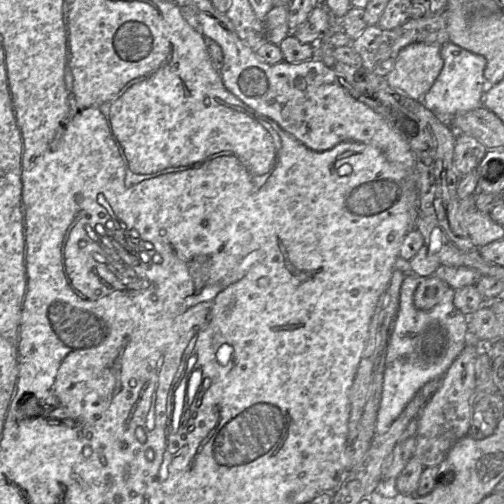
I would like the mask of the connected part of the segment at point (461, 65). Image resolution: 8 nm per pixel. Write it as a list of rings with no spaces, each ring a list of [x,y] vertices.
[[[452,42],[443,44],[440,54],[443,67],[432,87],[422,97],[421,102],[439,120],[450,125],[450,120],[456,114],[473,110],[483,104],[484,94],[488,87],[484,78],[486,59]]]

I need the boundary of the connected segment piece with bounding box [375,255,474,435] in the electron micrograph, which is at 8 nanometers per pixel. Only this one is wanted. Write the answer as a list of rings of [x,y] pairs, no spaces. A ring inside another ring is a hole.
[[[399,255],[394,269],[402,271],[406,277],[400,288],[399,310],[385,359],[382,395],[375,426],[375,432],[379,435],[389,430],[422,386],[433,379],[442,378],[468,342],[474,341],[469,335],[468,316],[453,304],[454,289],[448,287],[441,300],[431,309],[419,310],[414,305],[414,292],[429,277],[414,275],[409,261]]]

